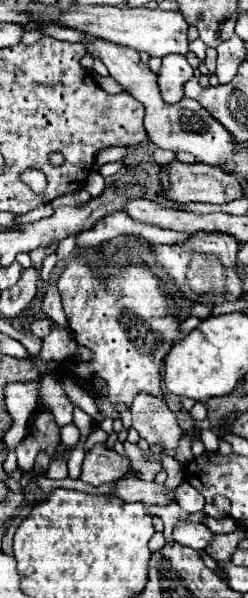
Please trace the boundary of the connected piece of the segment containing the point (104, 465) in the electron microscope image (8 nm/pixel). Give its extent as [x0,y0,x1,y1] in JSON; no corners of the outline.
[81,443,131,487]

